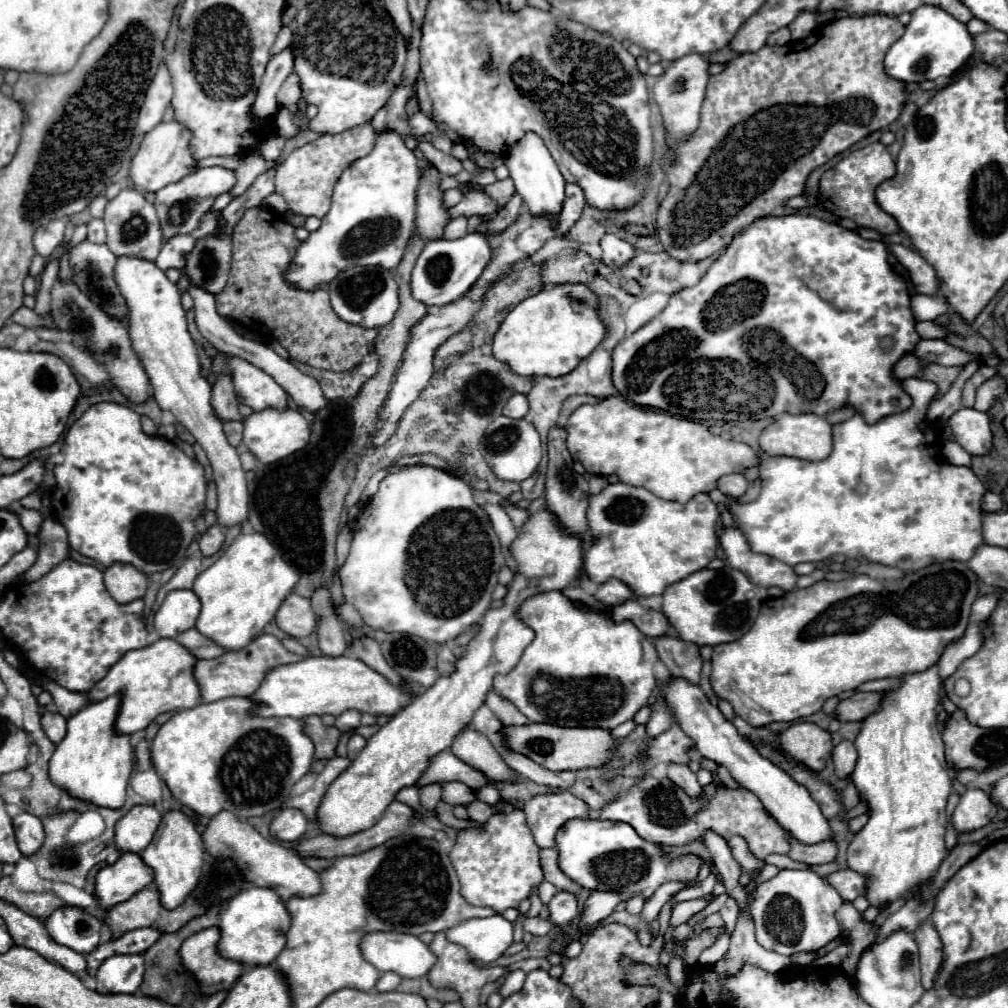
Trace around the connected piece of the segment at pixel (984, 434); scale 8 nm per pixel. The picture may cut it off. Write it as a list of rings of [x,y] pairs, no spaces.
[[[961,408],[949,418],[955,442],[961,444],[971,456],[987,454],[993,448],[989,416],[975,408]]]

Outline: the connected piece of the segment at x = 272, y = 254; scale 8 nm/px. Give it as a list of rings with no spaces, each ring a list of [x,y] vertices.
[[[265,206],[249,208],[233,230],[233,262],[227,286],[215,296],[217,312],[223,318],[233,318],[251,332],[267,334],[277,340],[295,362],[309,364],[321,370],[355,368],[371,352],[371,342],[377,330],[351,326],[343,322],[329,304],[327,290],[295,290],[283,282],[283,268],[295,256],[299,240],[293,236],[293,226],[275,218]]]

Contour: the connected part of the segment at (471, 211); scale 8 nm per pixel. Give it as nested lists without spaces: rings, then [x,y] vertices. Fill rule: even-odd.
[[[465,182],[465,186],[467,188],[463,192],[461,202],[455,204],[449,210],[449,216],[451,218],[457,218],[457,216],[465,216],[465,218],[479,216],[483,222],[493,220],[497,216],[497,212],[499,212],[497,202],[483,188],[473,188],[471,182]]]

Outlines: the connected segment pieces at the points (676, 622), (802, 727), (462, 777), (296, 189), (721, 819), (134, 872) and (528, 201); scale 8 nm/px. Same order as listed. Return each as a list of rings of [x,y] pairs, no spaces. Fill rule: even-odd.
[[[703,568],[687,576],[685,580],[671,584],[663,592],[661,612],[667,616],[671,628],[677,632],[677,638],[693,642],[697,646],[717,646],[741,638],[753,626],[761,608],[761,600],[747,598],[747,592],[751,590],[755,590],[755,586],[739,570]]]
[[[799,722],[799,724],[793,724],[791,728],[787,728],[781,734],[779,744],[785,754],[803,762],[807,768],[811,768],[815,772],[825,768],[825,764],[833,752],[831,732],[819,728],[817,724],[811,724],[811,722]]]
[[[443,750],[429,760],[427,770],[417,780],[417,788],[429,784],[445,784],[445,782],[463,782],[469,788],[477,790],[487,784],[487,778],[475,768],[467,766],[465,762],[459,762],[459,758],[455,758],[449,750]]]
[[[357,126],[339,134],[323,134],[315,142],[309,142],[297,150],[293,150],[277,168],[275,176],[275,192],[281,194],[291,212],[301,216],[317,216],[323,218],[331,204],[331,194],[337,178],[345,168],[349,168],[355,160],[367,156],[375,146],[373,126]]]
[[[645,776],[643,782],[635,782],[625,798],[617,798],[609,802],[601,810],[603,820],[617,820],[627,822],[635,828],[635,832],[661,848],[665,846],[685,846],[695,840],[703,840],[705,832],[715,832],[721,838],[729,840],[731,836],[745,838],[749,852],[765,860],[769,854],[787,854],[789,852],[789,834],[777,820],[765,810],[761,800],[749,792],[747,788],[727,788],[719,784],[711,784],[709,792],[705,790],[701,798],[689,798],[677,784],[669,778],[655,778]],[[705,794],[709,794],[709,802],[705,802]]]
[[[123,854],[115,864],[105,866],[95,876],[95,896],[103,910],[121,904],[153,882],[151,870],[137,854]]]
[[[525,132],[523,138],[517,140],[517,144],[507,150],[505,164],[515,182],[515,190],[521,194],[529,212],[557,214],[561,210],[561,204],[565,198],[565,180],[563,180],[555,160],[551,158],[545,142],[535,132]]]

